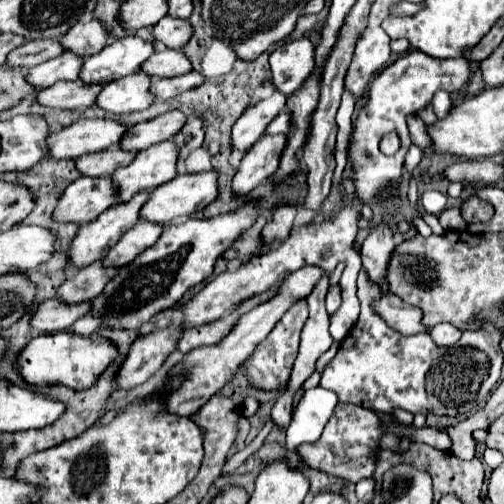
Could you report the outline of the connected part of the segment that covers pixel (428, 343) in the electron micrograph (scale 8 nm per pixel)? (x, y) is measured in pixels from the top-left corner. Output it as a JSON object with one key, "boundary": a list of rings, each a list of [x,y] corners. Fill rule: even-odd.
{"boundary":[[[363,269],[357,279],[357,297],[361,301],[359,321],[323,369],[319,383],[323,389],[335,391],[339,401],[355,403],[387,417],[393,417],[395,409],[405,409],[413,415],[431,411],[433,415],[457,417],[477,409],[499,381],[503,363],[499,349],[501,333],[491,325],[479,331],[465,331],[451,347],[439,347],[429,333],[405,337],[385,323],[373,309],[373,303],[381,299],[381,291],[369,283]]]}

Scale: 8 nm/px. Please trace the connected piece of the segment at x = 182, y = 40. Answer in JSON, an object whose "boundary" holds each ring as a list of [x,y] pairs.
{"boundary":[[[167,15],[153,27],[153,35],[165,47],[181,49],[193,37],[193,25],[187,19]]]}

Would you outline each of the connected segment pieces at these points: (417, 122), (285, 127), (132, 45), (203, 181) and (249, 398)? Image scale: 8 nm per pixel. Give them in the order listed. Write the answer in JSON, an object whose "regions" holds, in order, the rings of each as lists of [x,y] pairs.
{"regions":[[[[411,117],[409,119],[409,131],[411,131],[411,141],[413,145],[421,147],[423,151],[431,149],[433,141],[429,141],[429,133],[427,133],[427,125],[421,121],[421,117]]],[[[285,111],[283,115],[279,115],[279,117],[275,119],[275,123],[271,123],[271,125],[267,127],[265,133],[285,133],[285,135],[289,135],[289,131],[293,131],[293,127],[291,127],[291,117],[289,117],[289,115],[291,115],[289,111]]],[[[123,37],[115,43],[107,45],[97,57],[85,59],[85,67],[81,69],[81,79],[85,83],[109,83],[117,77],[125,77],[141,69],[141,65],[153,55],[155,45],[135,37]]],[[[209,169],[209,171],[201,171],[201,173],[181,173],[175,179],[167,181],[165,185],[155,187],[151,191],[149,201],[141,209],[141,219],[155,221],[155,223],[169,223],[171,219],[175,219],[179,215],[193,215],[193,213],[201,211],[203,207],[207,207],[211,201],[215,201],[215,197],[219,195],[217,183],[219,183],[217,169]]],[[[245,395],[243,397],[243,401],[241,401],[241,413],[245,415],[245,417],[251,417],[257,409],[259,409],[259,399],[257,397],[253,397],[253,395]]]]}

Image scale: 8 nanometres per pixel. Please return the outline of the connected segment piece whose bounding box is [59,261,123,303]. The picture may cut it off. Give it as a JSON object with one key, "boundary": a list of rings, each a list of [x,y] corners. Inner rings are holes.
{"boundary":[[[95,261],[73,273],[59,287],[59,299],[65,299],[67,303],[81,303],[93,299],[105,289],[105,285],[117,275],[119,269],[123,267],[105,267],[103,261]]]}

